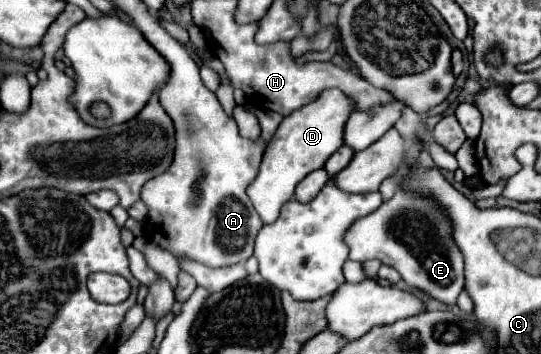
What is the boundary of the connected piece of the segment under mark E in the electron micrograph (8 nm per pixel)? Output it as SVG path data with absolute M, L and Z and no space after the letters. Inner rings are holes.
M397 188L389 202L383 202L375 214L361 218L347 232L349 258L357 262L379 260L395 268L407 286L417 288L447 306L455 306L457 296L463 290L463 256L455 246L449 230L449 222L443 212L427 200L407 194Z

